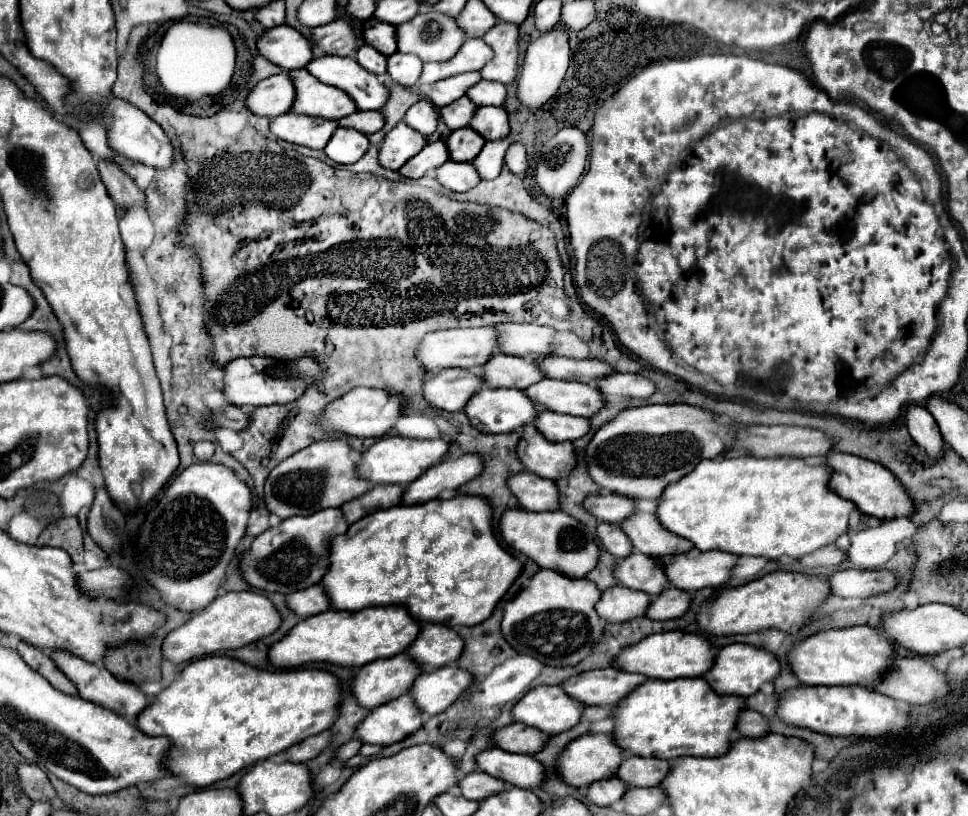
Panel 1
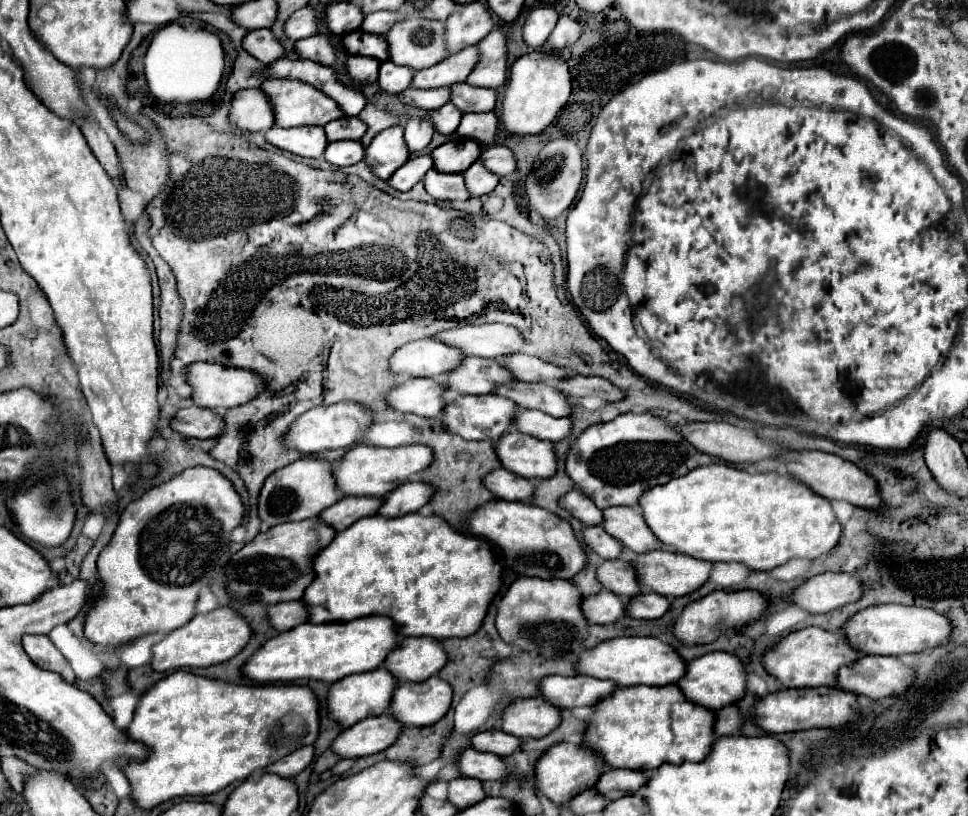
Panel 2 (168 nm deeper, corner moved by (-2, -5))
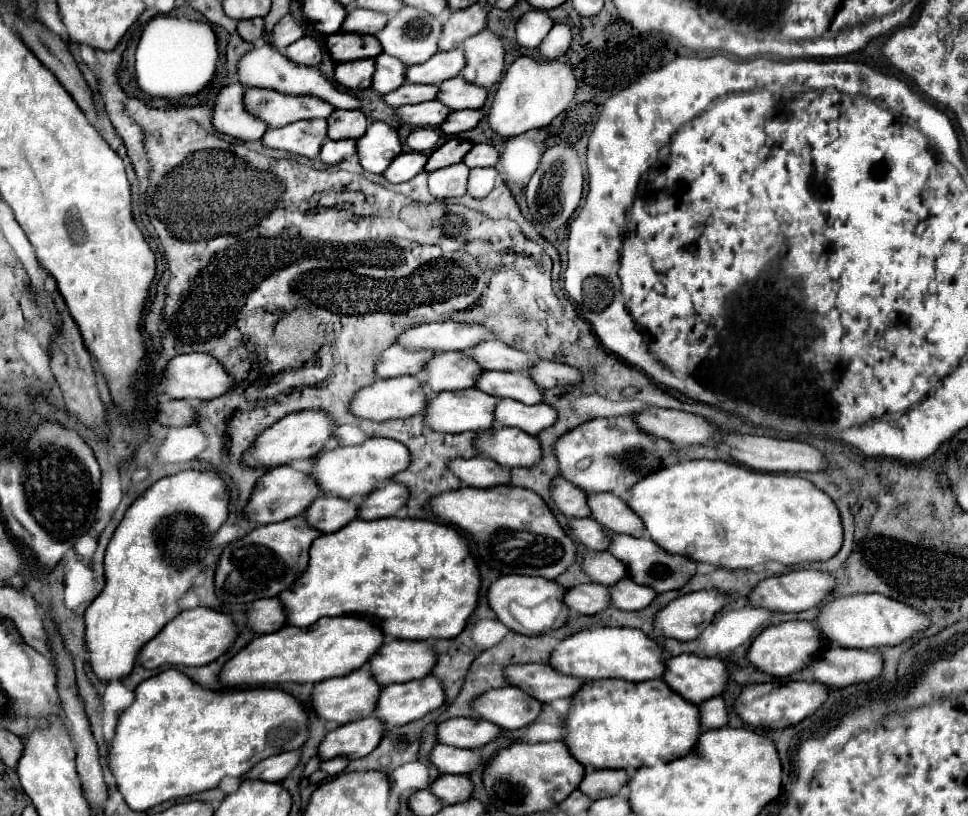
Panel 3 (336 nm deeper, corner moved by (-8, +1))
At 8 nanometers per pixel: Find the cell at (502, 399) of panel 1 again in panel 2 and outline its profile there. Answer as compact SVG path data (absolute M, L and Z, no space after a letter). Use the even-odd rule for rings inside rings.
M488 394L488 396L460 396L454 402L450 402L444 408L444 426L448 432L454 432L458 436L462 436L464 440L492 440L496 442L504 432L508 432L514 424L514 416L516 416L518 406L504 396L498 394Z

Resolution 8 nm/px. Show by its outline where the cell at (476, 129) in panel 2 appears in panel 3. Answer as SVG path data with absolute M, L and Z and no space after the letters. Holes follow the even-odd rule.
M458 110L448 114L448 118L440 124L440 130L446 134L458 134L458 132L472 130L480 120L482 120L480 110Z

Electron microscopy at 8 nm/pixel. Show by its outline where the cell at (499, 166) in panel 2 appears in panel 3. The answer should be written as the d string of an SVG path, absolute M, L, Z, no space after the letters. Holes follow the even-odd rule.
M472 144L472 150L462 160L468 168L484 168L494 166L498 162L498 152L490 144Z

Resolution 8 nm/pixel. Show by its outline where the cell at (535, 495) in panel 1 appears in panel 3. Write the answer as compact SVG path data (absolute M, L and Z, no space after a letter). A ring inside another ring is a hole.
M454 458L448 462L450 472L464 484L474 488L492 488L508 482L508 468L488 458Z

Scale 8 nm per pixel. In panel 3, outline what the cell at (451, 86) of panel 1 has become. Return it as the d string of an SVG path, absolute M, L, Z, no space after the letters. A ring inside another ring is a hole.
M404 82L394 92L384 94L382 100L392 108L398 108L398 106L404 106L404 104L420 104L420 102L426 102L426 100L434 100L436 98L436 90L438 90L438 86Z

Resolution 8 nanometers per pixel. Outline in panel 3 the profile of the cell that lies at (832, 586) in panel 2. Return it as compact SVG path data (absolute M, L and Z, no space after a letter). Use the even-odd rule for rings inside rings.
M796 570L796 572L764 578L748 594L748 602L756 608L760 606L772 612L802 612L820 606L820 602L828 596L828 590L832 590L832 574L818 572L818 570Z

